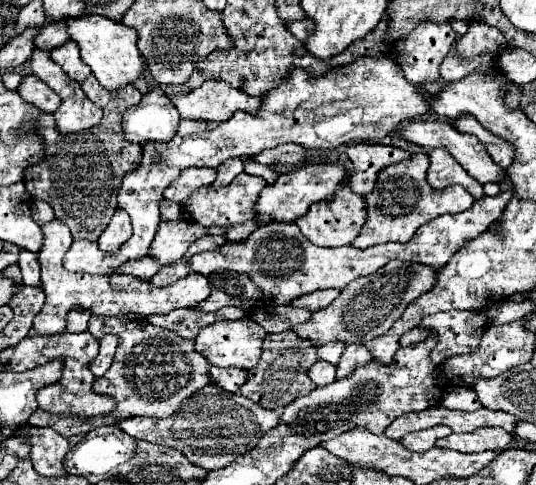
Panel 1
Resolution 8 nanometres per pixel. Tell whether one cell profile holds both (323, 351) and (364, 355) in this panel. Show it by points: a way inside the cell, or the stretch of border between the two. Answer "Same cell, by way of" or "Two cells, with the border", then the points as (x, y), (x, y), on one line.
Two cells, with the border (336, 366), (339, 364), (340, 358), (342, 357), (344, 350), (346, 349), (347, 343)

